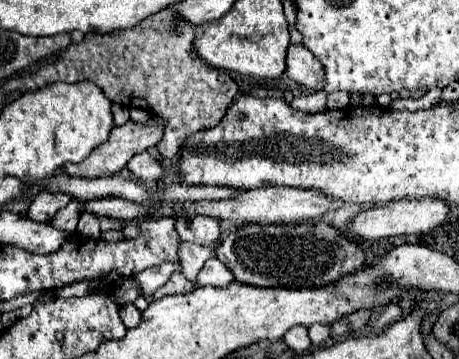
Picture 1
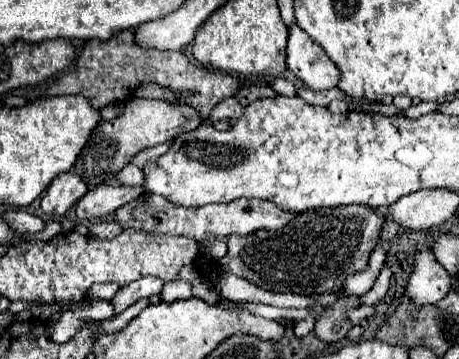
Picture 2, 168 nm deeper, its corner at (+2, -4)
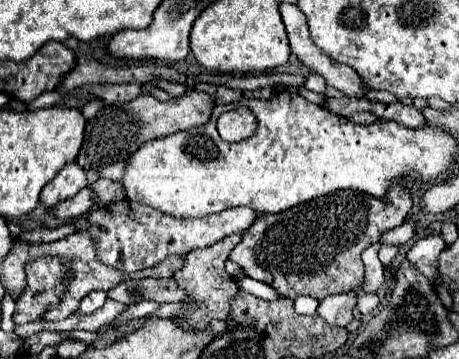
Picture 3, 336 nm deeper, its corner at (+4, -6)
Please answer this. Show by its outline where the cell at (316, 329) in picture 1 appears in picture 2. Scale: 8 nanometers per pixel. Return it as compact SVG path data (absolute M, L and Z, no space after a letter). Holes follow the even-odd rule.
M342 296L338 302L328 306L324 314L316 322L316 336L324 342L338 342L342 340L348 330L352 328L352 322L346 318L346 312L352 308L358 308L358 296Z

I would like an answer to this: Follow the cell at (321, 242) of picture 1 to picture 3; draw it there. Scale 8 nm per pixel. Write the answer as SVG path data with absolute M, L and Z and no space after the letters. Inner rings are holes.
M394 186L384 200L370 198L368 194L328 194L326 198L318 198L314 202L306 202L302 206L294 206L294 210L286 210L282 214L258 216L254 226L242 234L240 244L230 252L230 260L236 262L246 276L266 282L284 298L298 298L302 294L322 300L332 294L342 294L356 290L364 280L364 264L362 252L380 240L380 234L400 226L412 208L412 198L402 186Z

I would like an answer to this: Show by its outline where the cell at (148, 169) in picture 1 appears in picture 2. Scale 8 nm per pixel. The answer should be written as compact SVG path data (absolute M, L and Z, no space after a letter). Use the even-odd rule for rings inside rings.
M126 164L114 178L124 186L142 186L144 184L144 172L136 168L134 164Z

